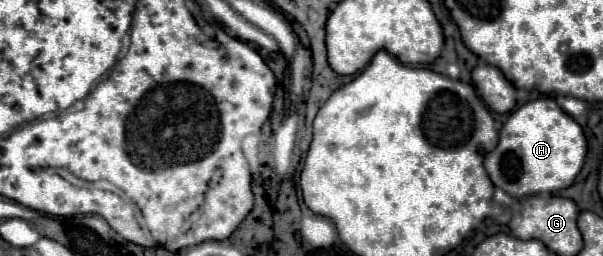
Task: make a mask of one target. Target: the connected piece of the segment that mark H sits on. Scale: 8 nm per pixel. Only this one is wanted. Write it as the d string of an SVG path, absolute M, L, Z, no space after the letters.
M535 99L511 113L499 131L499 143L493 153L481 149L485 169L497 189L521 199L539 193L555 193L575 183L587 155L587 139L581 125L561 111L553 99Z

